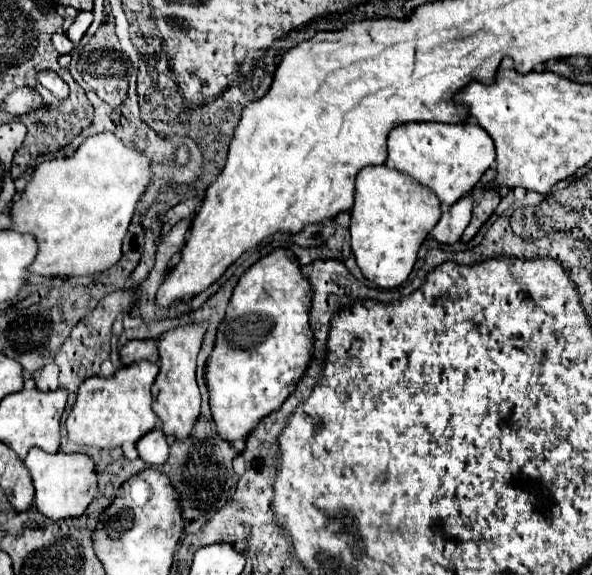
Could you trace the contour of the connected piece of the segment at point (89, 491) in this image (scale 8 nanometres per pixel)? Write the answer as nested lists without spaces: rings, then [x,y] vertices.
[[[31,449],[23,463],[29,469],[35,487],[33,507],[49,521],[83,515],[87,505],[93,501],[97,493],[95,467],[87,455],[63,455],[63,453],[49,455],[41,449]]]

